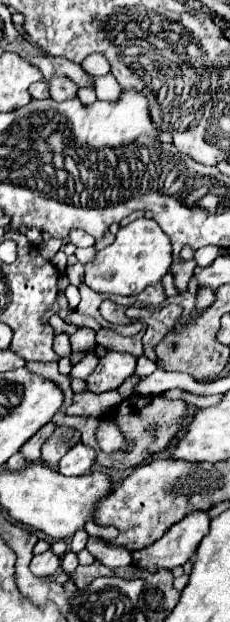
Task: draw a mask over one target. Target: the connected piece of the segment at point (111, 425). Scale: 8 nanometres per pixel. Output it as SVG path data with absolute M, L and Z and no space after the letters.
M105 418L105 422L97 428L97 442L99 442L99 448L103 452L127 452L131 446L125 442L119 426L109 418Z

